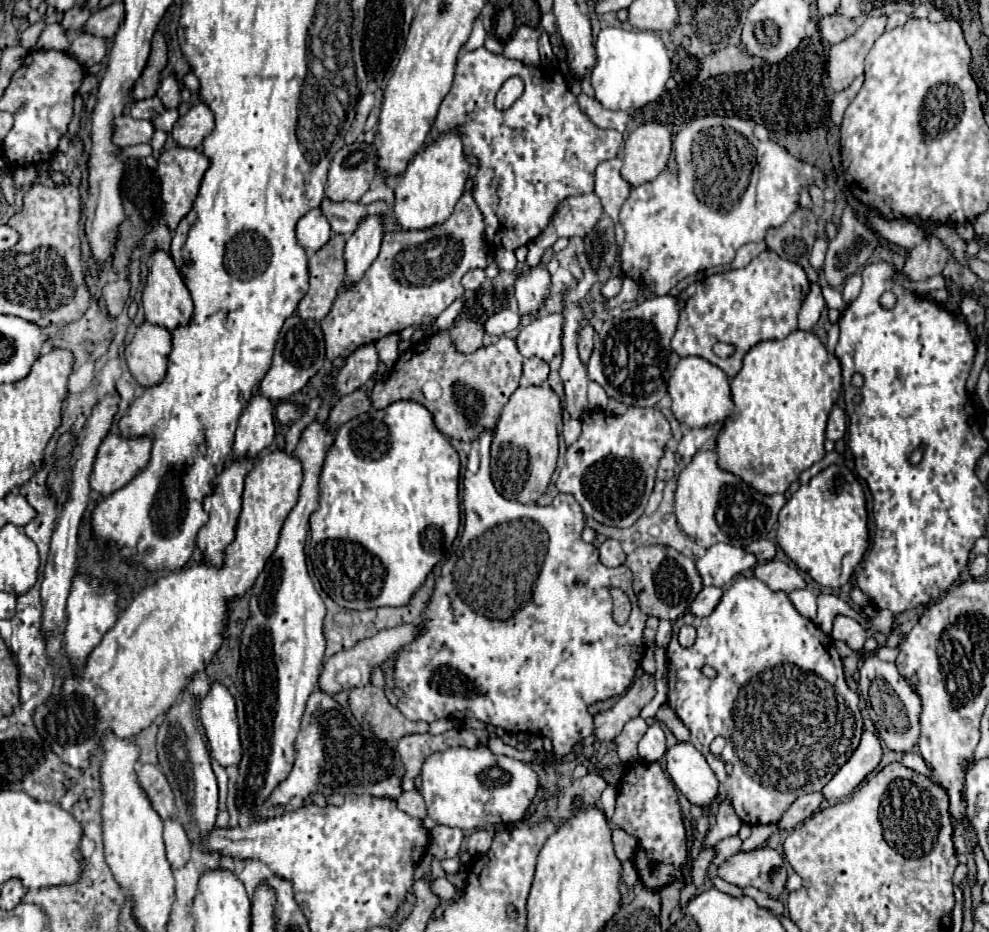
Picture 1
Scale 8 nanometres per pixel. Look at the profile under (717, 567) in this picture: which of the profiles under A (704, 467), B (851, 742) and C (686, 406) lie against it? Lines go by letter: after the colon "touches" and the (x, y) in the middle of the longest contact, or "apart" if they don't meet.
A: touches (726, 542)
B: touches (736, 578)
C: apart

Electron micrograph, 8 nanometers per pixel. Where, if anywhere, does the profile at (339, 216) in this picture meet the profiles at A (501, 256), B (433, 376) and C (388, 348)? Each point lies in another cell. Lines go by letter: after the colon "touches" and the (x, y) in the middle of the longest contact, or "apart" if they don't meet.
A: apart
B: apart
C: apart

